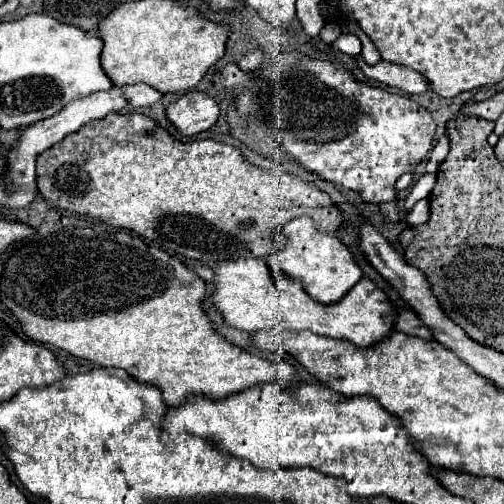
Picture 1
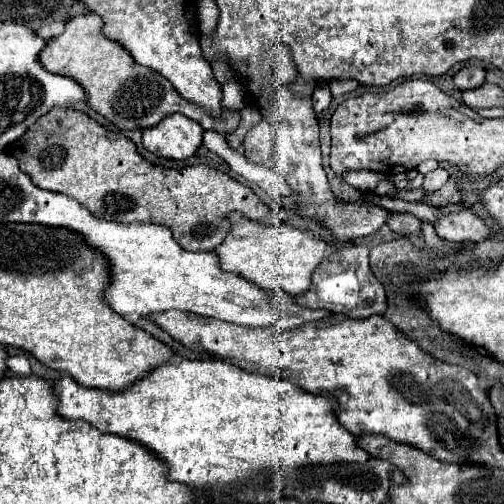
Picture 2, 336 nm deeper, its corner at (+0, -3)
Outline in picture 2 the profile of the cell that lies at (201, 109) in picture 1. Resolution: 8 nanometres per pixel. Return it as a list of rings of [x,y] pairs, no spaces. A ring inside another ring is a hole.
[[[181,113],[167,115],[155,127],[143,129],[143,145],[151,153],[167,159],[187,159],[195,155],[201,139],[203,127]]]

